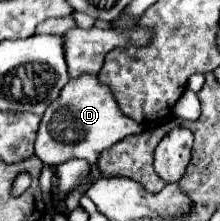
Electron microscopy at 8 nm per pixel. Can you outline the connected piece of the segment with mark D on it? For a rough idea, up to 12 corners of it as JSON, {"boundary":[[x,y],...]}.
{"boundary":[[98,76],[70,78],[46,108],[34,148],[48,166],[146,128]]}

